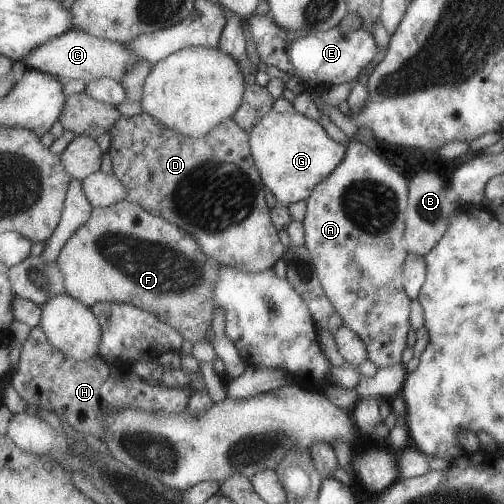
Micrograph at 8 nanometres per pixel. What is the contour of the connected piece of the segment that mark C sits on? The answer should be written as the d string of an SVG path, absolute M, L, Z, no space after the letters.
M70 29L66 34L62 34L58 38L52 38L46 44L28 52L28 56L24 58L23 63L26 68L51 74L59 81L63 81L64 84L74 79L84 80L88 83L99 78L112 78L112 80L122 84L122 78L124 78L126 70L138 60L144 60L144 58L138 58L130 48L126 48L126 43L102 40L90 36L82 30Z

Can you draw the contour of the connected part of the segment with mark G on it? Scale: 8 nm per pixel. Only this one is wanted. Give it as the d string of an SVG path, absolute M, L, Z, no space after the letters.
M272 109L256 122L249 134L250 152L266 191L271 192L279 204L288 206L305 201L313 188L344 160L347 150L344 144L334 141L319 122L296 112L283 115Z

